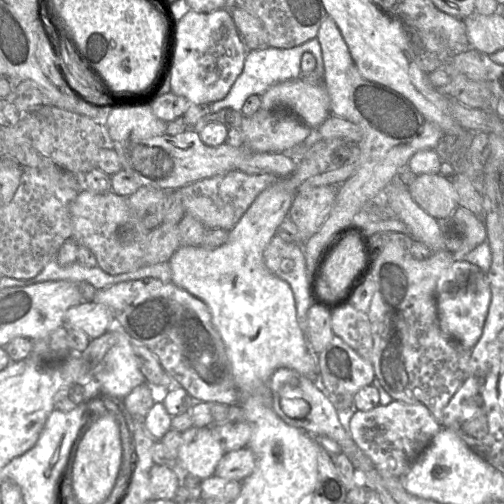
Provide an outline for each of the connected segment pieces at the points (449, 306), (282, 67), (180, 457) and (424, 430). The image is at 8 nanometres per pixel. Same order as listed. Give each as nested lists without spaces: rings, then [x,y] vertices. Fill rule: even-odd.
[[[456,259],[437,282],[437,312],[442,332],[472,349],[481,337],[490,301],[491,288],[487,273],[475,264]]]
[[[315,37],[301,45],[292,48],[275,48],[271,46],[248,50],[243,71],[237,77],[228,94],[221,100],[210,104],[210,112],[218,112],[223,108],[233,108],[241,111],[245,100],[253,94],[262,95],[271,85],[299,78],[301,75],[301,57],[305,52],[311,53],[316,60],[314,72],[317,74],[317,83],[322,83],[324,64],[322,50],[318,39]]]
[[[195,427],[182,433],[182,442],[178,450],[177,461],[187,474],[203,480],[215,474],[216,466],[226,451],[213,436],[209,427]]]
[[[395,400],[388,405],[378,404],[369,411],[354,410],[348,419],[348,428],[354,442],[372,461],[378,472],[382,476],[393,477],[401,477],[428,447],[432,438],[443,429],[426,406]]]

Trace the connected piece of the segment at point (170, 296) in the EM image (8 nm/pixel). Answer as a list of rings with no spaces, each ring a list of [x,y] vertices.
[[[144,278],[97,290],[93,301],[108,306],[114,314],[114,324],[130,338],[136,339],[147,347],[159,359],[175,385],[184,388],[195,401],[217,402],[225,405],[240,403],[241,395],[229,367],[225,345],[213,325],[206,303],[202,300],[171,281],[163,282],[156,278]]]

